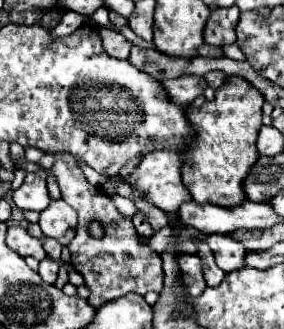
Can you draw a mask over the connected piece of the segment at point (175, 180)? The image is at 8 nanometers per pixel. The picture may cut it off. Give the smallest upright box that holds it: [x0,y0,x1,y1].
[103,151,189,213]

